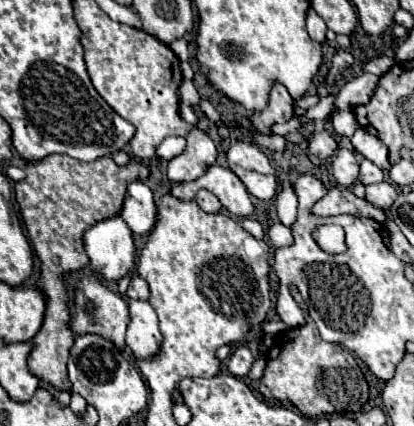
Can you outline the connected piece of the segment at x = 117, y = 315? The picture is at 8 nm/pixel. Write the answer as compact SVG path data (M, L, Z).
M83 278L77 284L75 292L75 306L73 306L73 320L71 320L71 330L75 334L99 334L117 346L125 346L125 330L129 326L129 306L123 296L107 290L97 278Z

